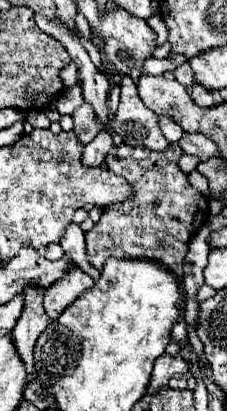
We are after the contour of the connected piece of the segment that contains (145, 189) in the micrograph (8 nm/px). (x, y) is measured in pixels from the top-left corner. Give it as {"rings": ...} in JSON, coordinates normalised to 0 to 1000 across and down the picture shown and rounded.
{"rings":[[[537,348],[467,377],[476,411],[581,450],[581,474],[555,489],[467,499],[441,538],[379,567],[379,620],[432,659],[476,625],[696,625],[696,635],[802,669],[828,586],[916,533],[916,484],[855,460],[828,426],[784,411],[793,367],[758,363],[793,358],[758,348],[731,367],[687,372],[643,358]]]}

